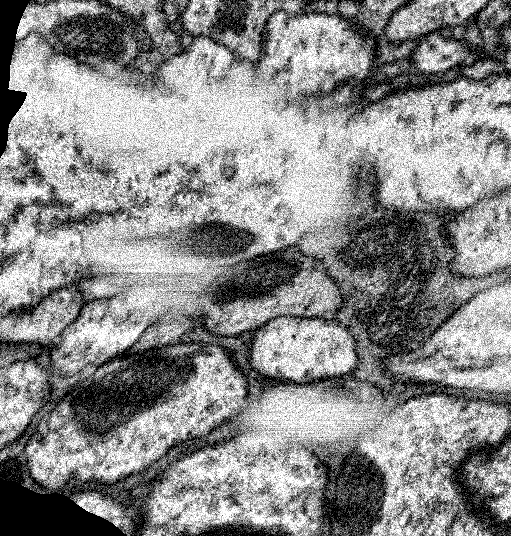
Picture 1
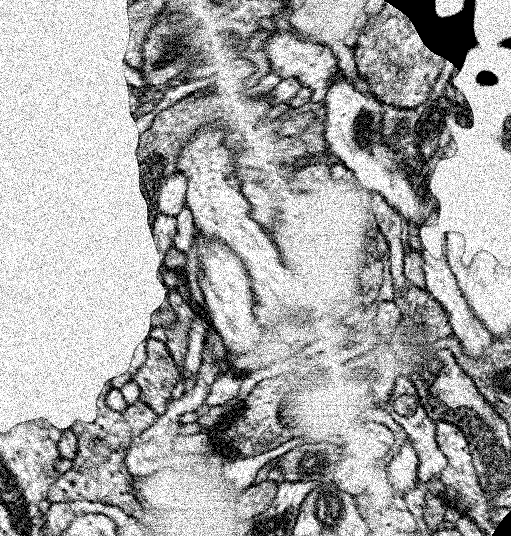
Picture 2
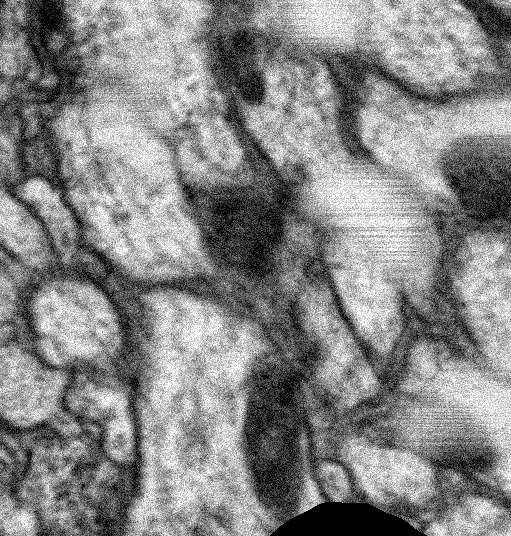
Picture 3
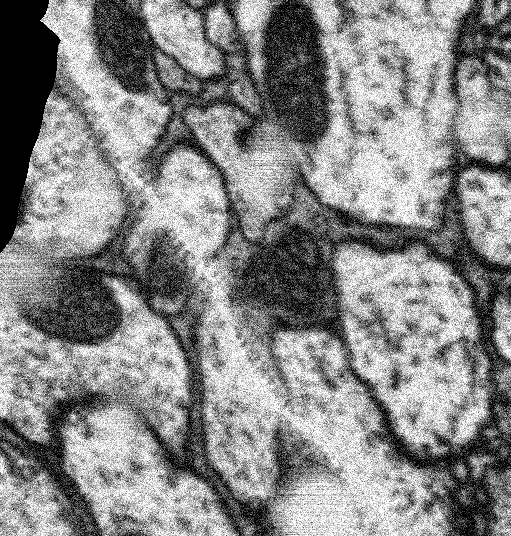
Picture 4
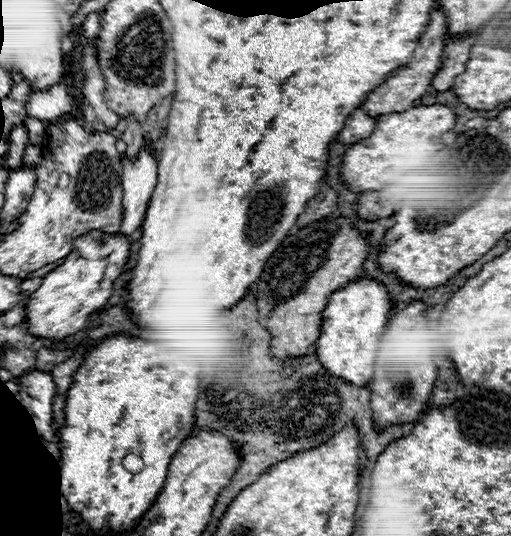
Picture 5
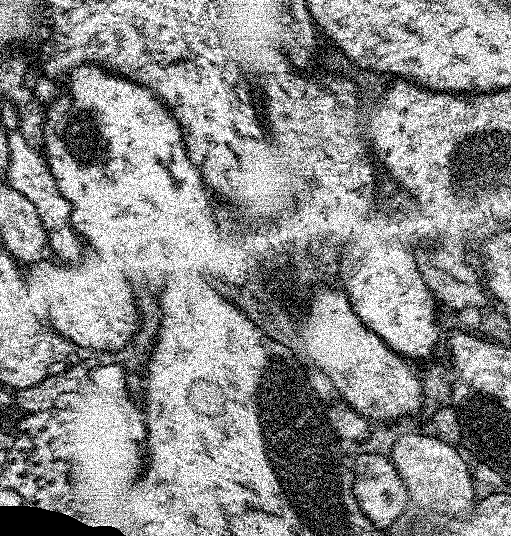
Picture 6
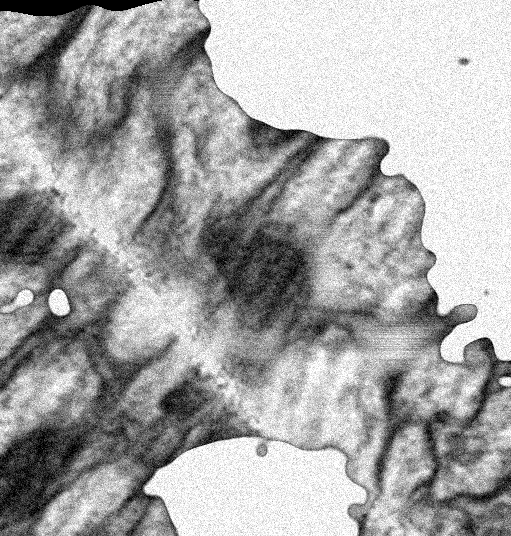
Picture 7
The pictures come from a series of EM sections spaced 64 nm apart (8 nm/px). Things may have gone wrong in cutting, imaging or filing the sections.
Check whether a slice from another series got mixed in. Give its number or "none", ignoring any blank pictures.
2

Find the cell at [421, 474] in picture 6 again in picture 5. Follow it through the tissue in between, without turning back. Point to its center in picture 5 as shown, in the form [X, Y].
[405, 139]

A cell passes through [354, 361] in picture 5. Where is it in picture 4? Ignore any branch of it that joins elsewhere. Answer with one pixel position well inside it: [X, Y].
[191, 190]

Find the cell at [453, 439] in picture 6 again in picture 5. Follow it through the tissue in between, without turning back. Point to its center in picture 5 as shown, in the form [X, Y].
[378, 204]

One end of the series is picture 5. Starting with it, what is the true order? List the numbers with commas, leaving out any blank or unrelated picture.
5, 1, 7, 4, 3, 6

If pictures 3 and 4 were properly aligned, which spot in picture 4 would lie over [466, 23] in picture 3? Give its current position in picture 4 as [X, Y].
[73, 461]

